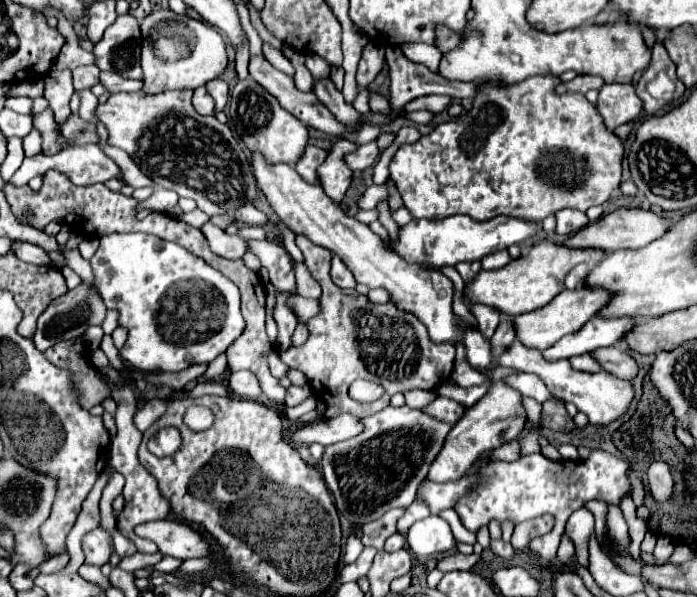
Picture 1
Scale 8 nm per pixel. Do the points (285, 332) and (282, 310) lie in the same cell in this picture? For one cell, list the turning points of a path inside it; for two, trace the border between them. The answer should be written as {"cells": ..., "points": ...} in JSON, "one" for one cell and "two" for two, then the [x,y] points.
{"cells":"one","points":[[284,331]]}

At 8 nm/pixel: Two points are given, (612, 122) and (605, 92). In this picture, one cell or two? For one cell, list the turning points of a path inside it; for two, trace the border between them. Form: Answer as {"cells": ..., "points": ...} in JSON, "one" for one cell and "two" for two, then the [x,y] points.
{"cells":"one","points":[[604,110]]}

